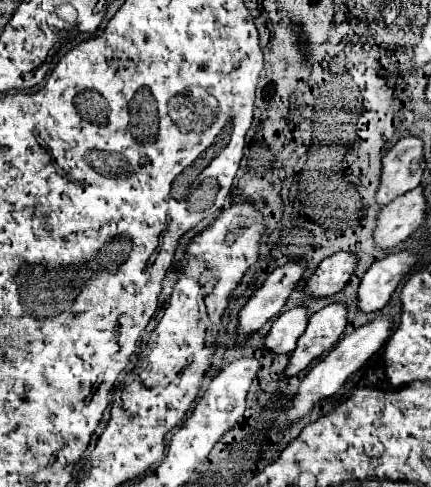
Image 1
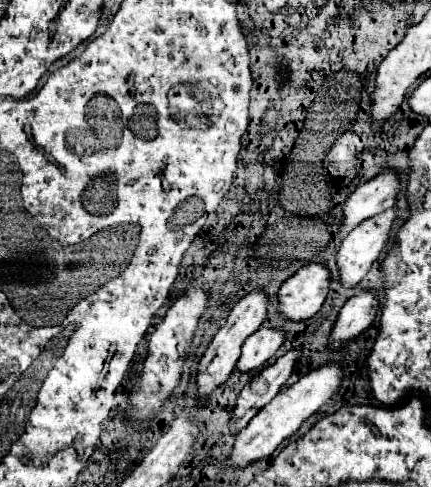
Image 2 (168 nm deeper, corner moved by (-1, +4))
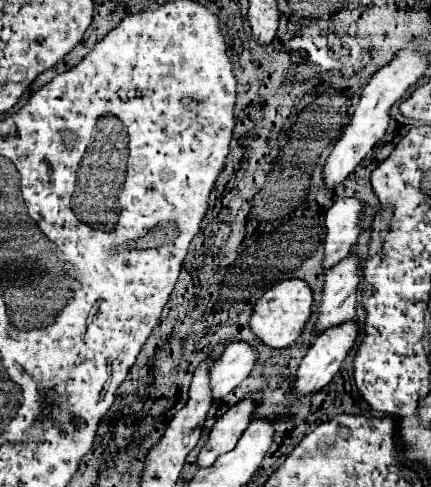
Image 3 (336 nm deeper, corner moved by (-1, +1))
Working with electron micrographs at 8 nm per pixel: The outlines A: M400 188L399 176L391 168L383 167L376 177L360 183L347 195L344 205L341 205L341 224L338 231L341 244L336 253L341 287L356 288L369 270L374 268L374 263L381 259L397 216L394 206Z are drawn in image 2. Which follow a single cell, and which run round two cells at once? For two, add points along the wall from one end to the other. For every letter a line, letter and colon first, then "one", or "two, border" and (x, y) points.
A: two, border (393, 207), (368, 217), (341, 241)

